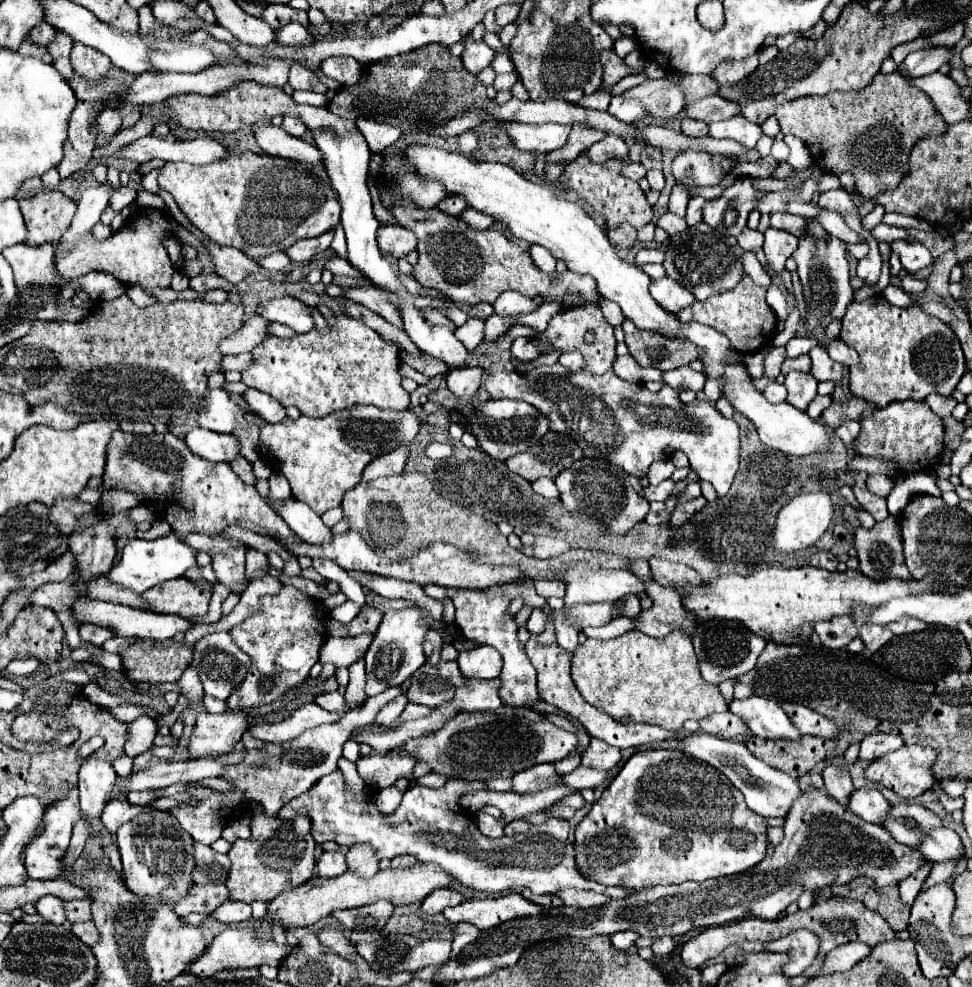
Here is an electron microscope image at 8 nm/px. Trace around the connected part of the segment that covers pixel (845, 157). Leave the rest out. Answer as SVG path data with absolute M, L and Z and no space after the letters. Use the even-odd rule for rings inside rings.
M878 72L868 88L856 92L830 92L826 96L796 98L778 106L776 118L784 134L794 134L808 146L810 156L818 168L824 168L824 172L830 174L854 174L856 190L866 198L874 198L880 192L894 190L908 174L908 156L914 144L926 136L940 136L948 130L948 124L942 120L940 112L936 112L932 100L928 100L928 96L916 86L906 84L906 80L898 72Z

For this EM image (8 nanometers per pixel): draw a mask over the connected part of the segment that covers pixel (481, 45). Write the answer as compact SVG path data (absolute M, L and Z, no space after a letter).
M464 36L462 62L468 68L468 72L478 74L482 68L486 68L492 62L494 54L496 52L484 40L472 40L472 36Z

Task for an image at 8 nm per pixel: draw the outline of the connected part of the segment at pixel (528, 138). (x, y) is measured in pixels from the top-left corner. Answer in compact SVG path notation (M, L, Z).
M516 122L516 124L502 124L502 128L518 150L532 152L532 154L538 154L538 152L546 154L556 148L562 148L570 132L570 126L556 124L556 122L548 122L548 124Z

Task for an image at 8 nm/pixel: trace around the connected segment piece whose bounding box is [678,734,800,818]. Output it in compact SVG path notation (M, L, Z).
M684 734L678 738L678 748L698 760L708 762L710 766L714 766L716 770L726 774L730 778L730 782L744 794L748 808L752 812L756 812L758 816L764 816L764 818L786 816L792 802L800 794L798 780L790 778L786 772L776 770L776 768L764 764L762 760L758 760L756 756L752 756L750 750L746 748L746 742L742 742L742 740L726 740L726 738L712 736L712 734Z

